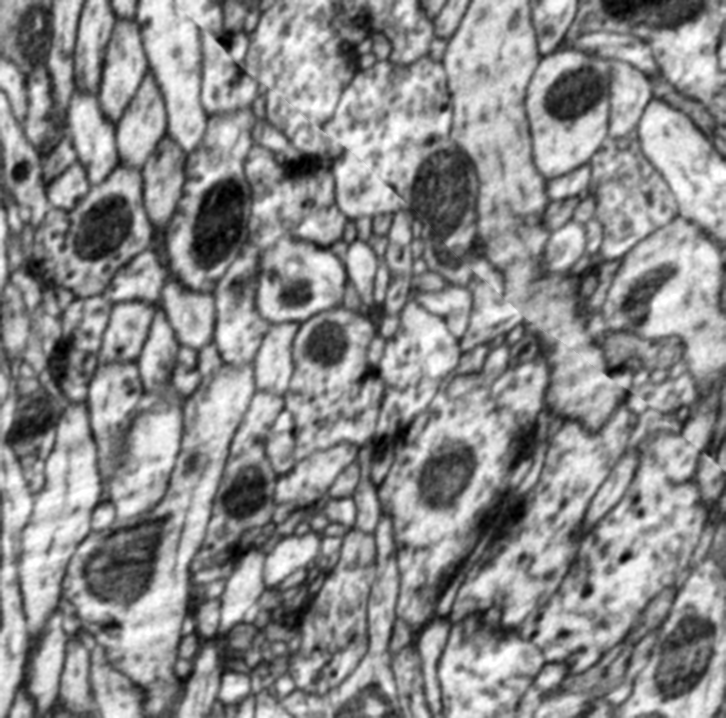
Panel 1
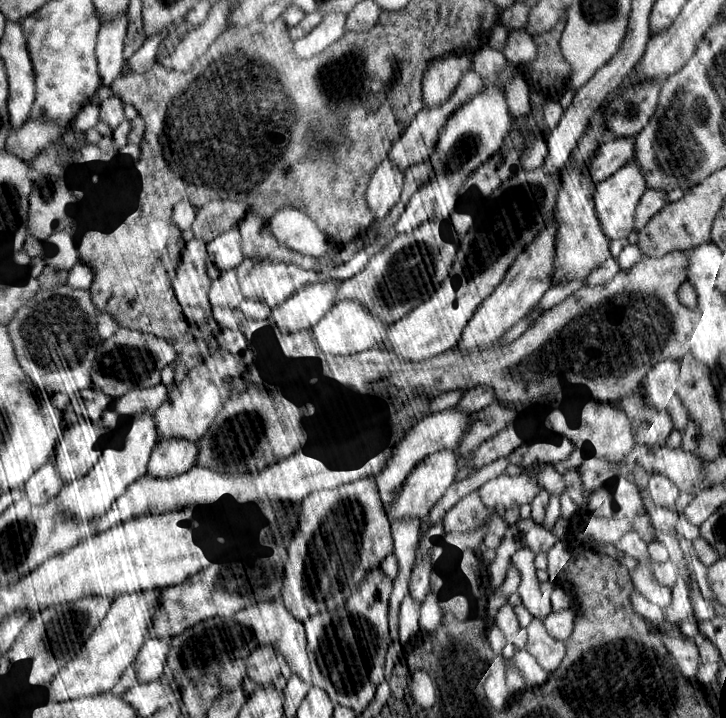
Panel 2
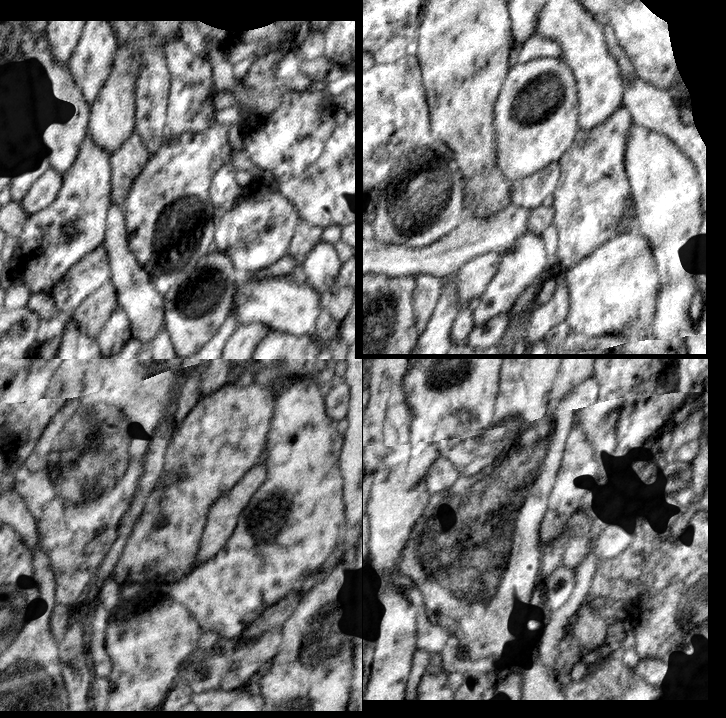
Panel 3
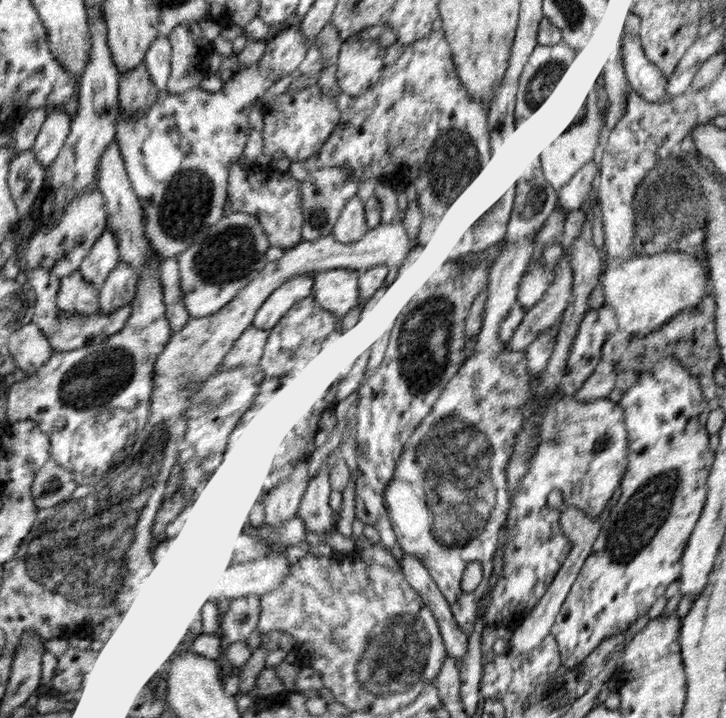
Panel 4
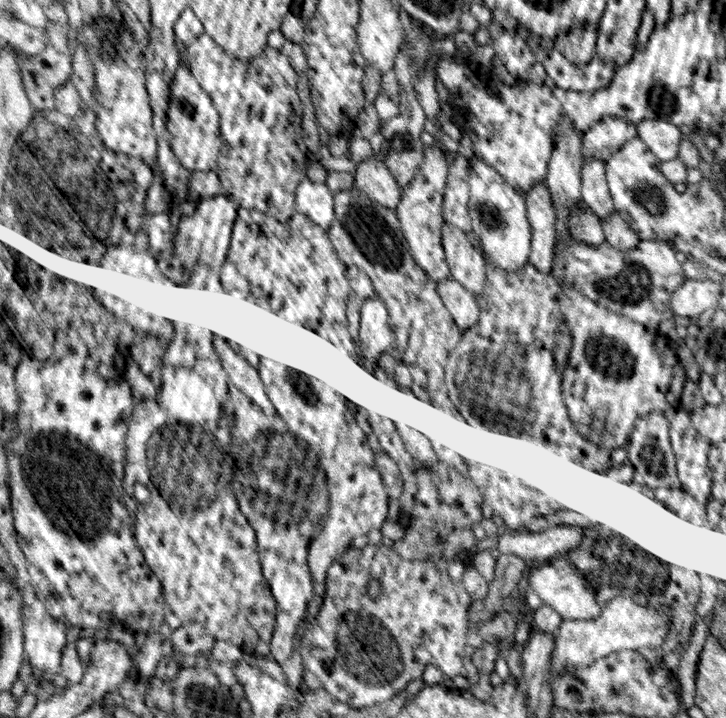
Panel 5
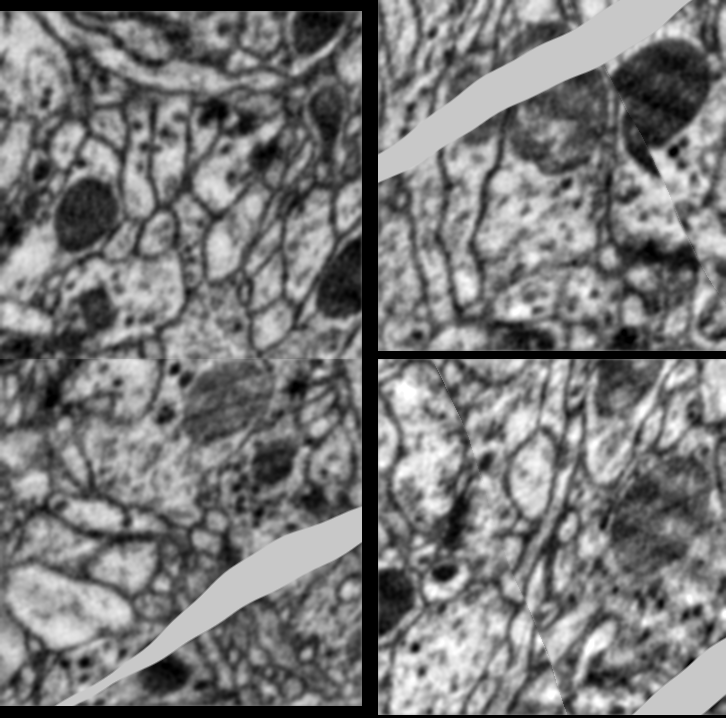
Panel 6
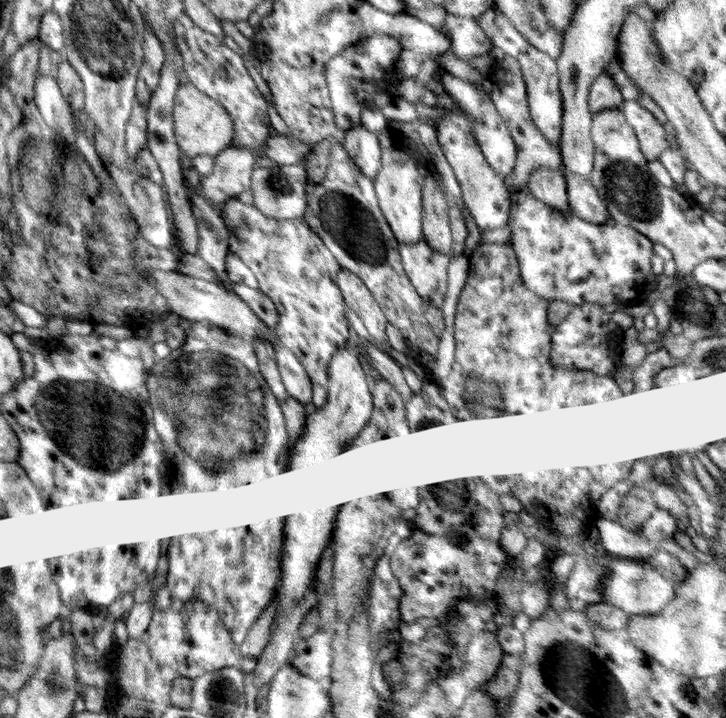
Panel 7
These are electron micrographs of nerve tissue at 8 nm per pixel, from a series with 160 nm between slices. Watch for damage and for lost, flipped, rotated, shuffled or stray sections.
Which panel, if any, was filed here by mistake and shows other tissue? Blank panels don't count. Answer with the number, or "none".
2

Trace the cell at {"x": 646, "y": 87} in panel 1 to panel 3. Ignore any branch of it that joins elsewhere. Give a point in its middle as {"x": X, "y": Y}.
{"x": 583, "y": 44}

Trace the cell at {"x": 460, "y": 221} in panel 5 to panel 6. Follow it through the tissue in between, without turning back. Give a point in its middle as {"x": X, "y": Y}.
{"x": 264, "y": 247}

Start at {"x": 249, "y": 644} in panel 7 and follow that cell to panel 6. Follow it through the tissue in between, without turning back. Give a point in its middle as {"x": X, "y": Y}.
{"x": 472, "y": 153}

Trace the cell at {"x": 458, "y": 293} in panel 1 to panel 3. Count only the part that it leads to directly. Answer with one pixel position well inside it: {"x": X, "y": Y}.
{"x": 428, "y": 290}

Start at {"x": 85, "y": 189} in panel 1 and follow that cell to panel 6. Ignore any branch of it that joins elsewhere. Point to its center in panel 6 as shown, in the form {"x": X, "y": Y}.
{"x": 64, "y": 146}

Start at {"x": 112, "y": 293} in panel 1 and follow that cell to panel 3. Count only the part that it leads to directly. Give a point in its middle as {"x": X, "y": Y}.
{"x": 92, "y": 273}

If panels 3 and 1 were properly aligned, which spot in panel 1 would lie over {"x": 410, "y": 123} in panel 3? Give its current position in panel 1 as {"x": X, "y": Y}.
{"x": 436, "y": 119}

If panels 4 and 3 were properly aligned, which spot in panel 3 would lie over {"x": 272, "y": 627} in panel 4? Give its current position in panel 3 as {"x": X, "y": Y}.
{"x": 596, "y": 586}

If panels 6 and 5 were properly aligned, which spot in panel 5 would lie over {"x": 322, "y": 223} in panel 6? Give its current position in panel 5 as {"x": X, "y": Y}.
{"x": 407, "y": 178}

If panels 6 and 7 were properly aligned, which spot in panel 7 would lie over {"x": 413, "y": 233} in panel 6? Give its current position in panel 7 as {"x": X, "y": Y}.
{"x": 323, "y": 571}

